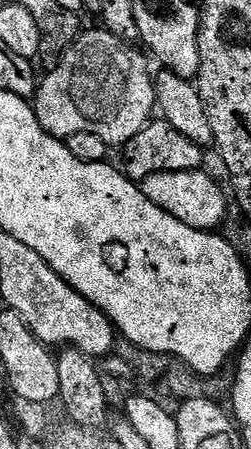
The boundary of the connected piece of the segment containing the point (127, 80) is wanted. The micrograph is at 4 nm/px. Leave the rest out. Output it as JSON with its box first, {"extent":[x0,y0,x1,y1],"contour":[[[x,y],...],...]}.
{"extent":[33,26,155,146],"contour":[[[96,26],[92,32],[84,31],[79,39],[60,55],[63,57],[60,58],[59,65],[44,80],[42,77],[38,81],[33,107],[43,129],[49,135],[60,138],[84,132],[97,134],[97,138],[101,138],[101,142],[109,146],[127,144],[129,138],[133,138],[133,134],[141,131],[152,119],[155,108],[155,76],[147,65],[148,57],[135,47],[134,43],[117,38],[117,34],[108,32],[102,26]]]}

